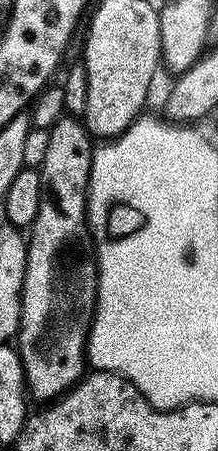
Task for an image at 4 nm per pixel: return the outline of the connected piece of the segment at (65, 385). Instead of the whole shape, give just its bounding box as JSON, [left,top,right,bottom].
[17,115,99,403]

